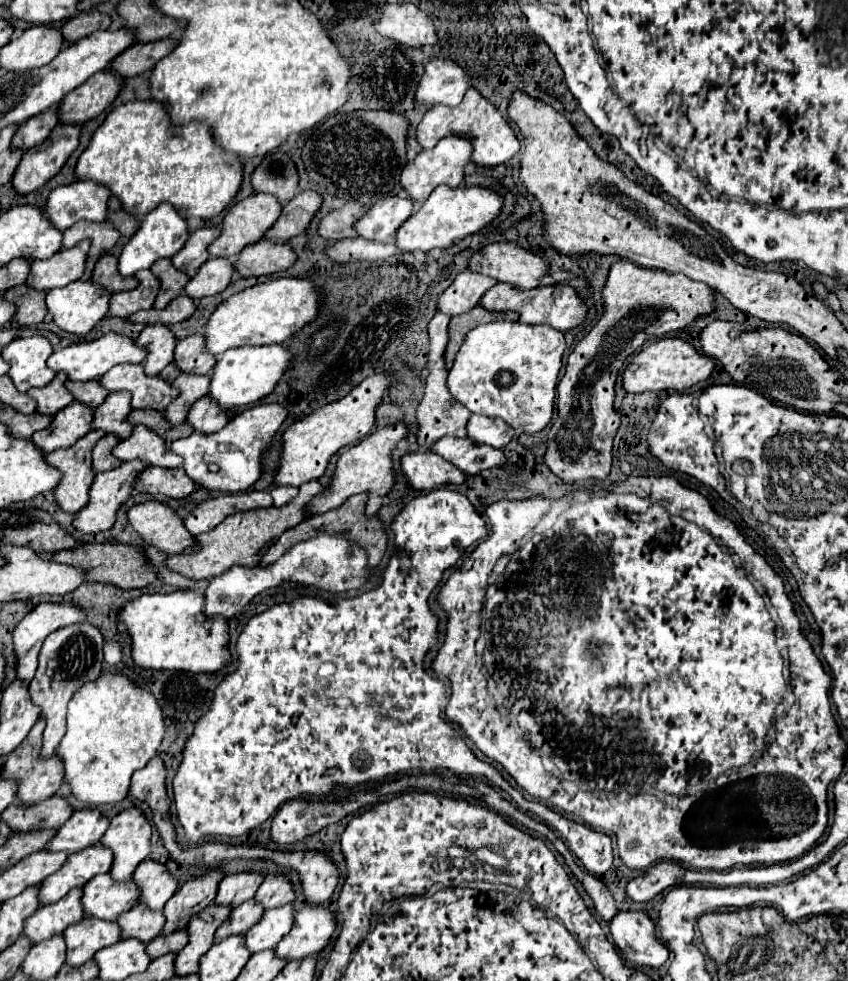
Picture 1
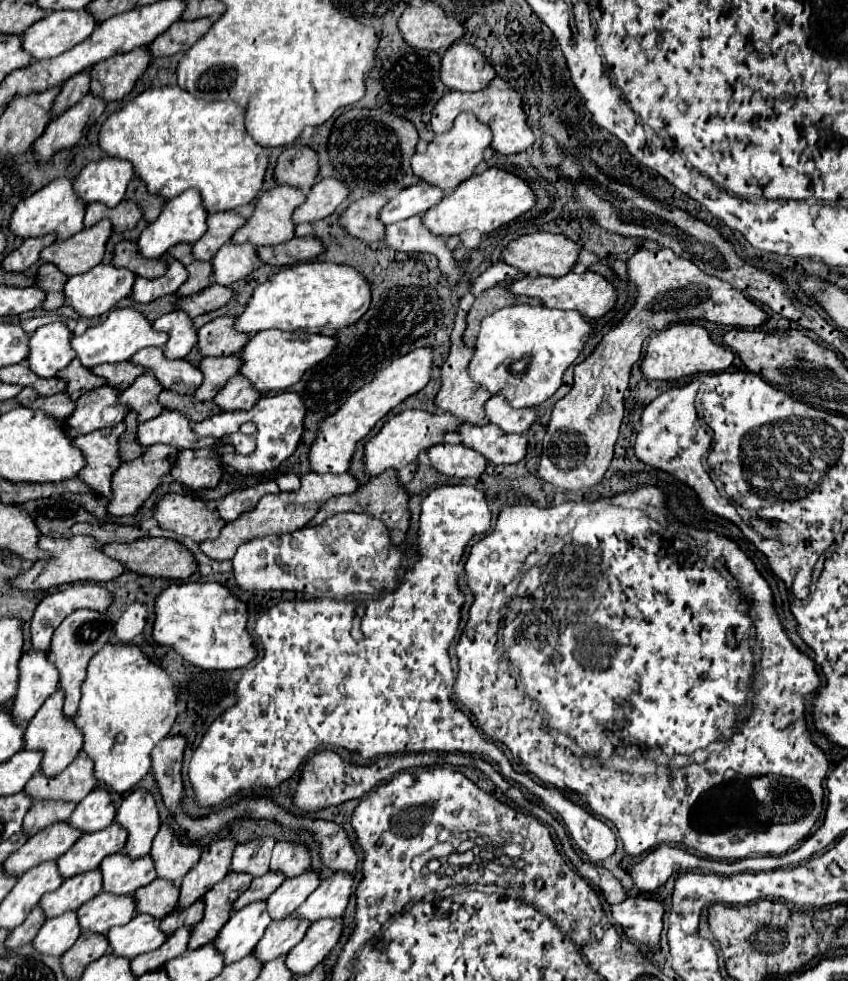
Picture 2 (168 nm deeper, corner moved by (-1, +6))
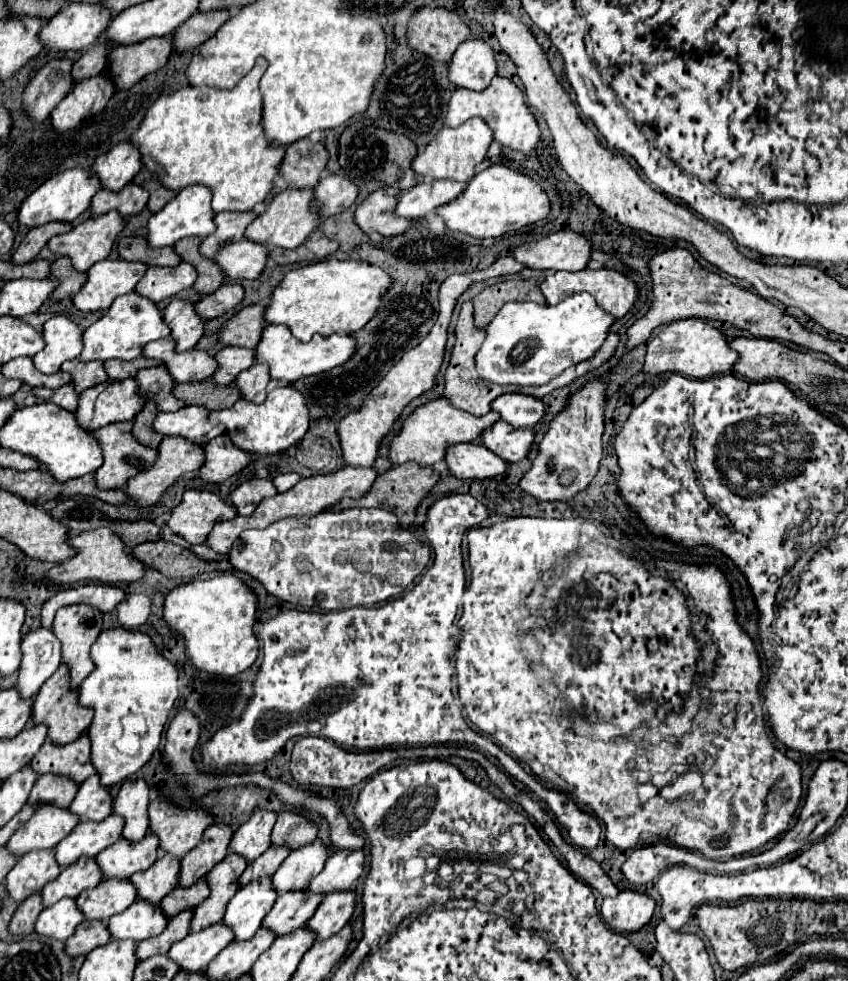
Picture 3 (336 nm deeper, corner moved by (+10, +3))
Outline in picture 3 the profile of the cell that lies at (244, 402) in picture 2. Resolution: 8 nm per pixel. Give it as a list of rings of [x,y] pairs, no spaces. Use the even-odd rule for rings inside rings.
[[[255,363],[247,371],[241,371],[233,383],[243,391],[243,397],[247,397],[253,403],[261,403],[267,397],[269,381],[269,367],[265,363]]]

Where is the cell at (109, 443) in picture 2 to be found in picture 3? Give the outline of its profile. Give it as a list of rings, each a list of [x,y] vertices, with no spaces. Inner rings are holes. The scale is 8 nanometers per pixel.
[[[119,421],[119,423],[109,423],[101,429],[95,431],[95,437],[101,443],[103,455],[105,455],[105,463],[99,471],[95,471],[97,477],[97,487],[103,489],[123,489],[127,485],[127,481],[143,471],[149,471],[157,459],[157,449],[151,447],[143,447],[143,443],[139,443],[133,437],[133,421]]]

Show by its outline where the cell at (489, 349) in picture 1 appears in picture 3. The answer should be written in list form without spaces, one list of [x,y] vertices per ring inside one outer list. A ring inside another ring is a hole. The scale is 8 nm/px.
[[[575,293],[567,299],[563,299],[559,305],[539,305],[533,301],[511,301],[503,305],[503,309],[493,317],[493,321],[487,325],[487,337],[483,347],[477,353],[477,371],[483,379],[509,385],[543,385],[549,379],[561,375],[567,367],[577,365],[581,361],[591,359],[607,339],[607,333],[611,325],[615,323],[615,317],[607,313],[603,307],[597,305],[597,301],[589,293]]]

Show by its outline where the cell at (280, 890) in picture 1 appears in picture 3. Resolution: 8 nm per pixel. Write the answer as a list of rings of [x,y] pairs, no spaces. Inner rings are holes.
[[[281,811],[271,837],[273,845],[289,845],[291,849],[297,849],[303,843],[311,843],[317,837],[317,827],[313,821],[299,813]]]

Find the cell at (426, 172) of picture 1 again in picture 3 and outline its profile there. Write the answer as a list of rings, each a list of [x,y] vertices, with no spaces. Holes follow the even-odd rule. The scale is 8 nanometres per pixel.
[[[473,117],[455,129],[443,127],[427,145],[427,149],[417,155],[417,159],[413,161],[413,169],[415,173],[427,179],[469,181],[475,175],[475,165],[487,157],[487,149],[491,143],[493,143],[493,131],[489,129],[489,125],[483,119]]]

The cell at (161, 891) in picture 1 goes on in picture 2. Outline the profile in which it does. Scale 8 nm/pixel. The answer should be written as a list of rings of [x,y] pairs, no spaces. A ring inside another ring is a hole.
[[[162,826],[152,842],[150,858],[154,860],[158,878],[178,882],[198,862],[200,846],[190,846],[176,840],[172,830],[168,830],[168,826]]]

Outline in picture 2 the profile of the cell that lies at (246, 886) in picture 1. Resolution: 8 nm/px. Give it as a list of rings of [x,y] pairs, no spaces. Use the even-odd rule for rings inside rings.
[[[262,838],[262,840],[238,844],[230,870],[250,874],[252,878],[264,876],[268,872],[268,866],[270,866],[272,848],[274,848],[272,838]]]

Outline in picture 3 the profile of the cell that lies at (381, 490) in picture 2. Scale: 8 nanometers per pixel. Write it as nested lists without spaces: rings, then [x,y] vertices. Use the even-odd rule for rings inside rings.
[[[409,461],[405,465],[395,465],[387,473],[379,475],[377,481],[375,481],[375,487],[373,487],[371,495],[367,495],[363,499],[343,499],[333,509],[343,509],[343,507],[379,507],[379,509],[387,509],[387,511],[393,511],[399,517],[401,527],[407,529],[415,521],[415,511],[417,511],[419,503],[427,497],[427,493],[437,483],[439,483],[439,473],[433,467],[421,467],[419,463]]]

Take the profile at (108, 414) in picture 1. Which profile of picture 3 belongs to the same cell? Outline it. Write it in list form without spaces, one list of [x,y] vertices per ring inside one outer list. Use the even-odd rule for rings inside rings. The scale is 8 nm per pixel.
[[[165,365],[143,369],[135,379],[141,385],[141,395],[151,397],[153,389],[153,401],[159,405],[159,411],[179,411],[185,405],[181,399],[173,395],[175,381]]]

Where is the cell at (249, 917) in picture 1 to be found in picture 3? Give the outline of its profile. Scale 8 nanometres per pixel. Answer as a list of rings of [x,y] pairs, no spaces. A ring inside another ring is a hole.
[[[269,847],[263,855],[259,855],[259,859],[255,859],[253,863],[247,865],[239,883],[247,885],[251,879],[259,879],[263,875],[273,875],[287,855],[289,855],[287,847]]]

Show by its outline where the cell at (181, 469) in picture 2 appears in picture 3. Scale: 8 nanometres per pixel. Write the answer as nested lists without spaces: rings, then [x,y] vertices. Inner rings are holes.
[[[227,435],[211,439],[211,443],[205,445],[205,455],[201,479],[211,483],[221,483],[251,463],[251,453],[235,447]]]

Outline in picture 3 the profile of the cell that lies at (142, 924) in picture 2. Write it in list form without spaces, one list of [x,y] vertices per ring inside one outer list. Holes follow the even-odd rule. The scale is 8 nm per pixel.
[[[137,899],[131,907],[109,919],[109,931],[115,939],[133,939],[135,943],[159,935],[167,927],[169,919],[161,905],[153,905],[145,899]]]

